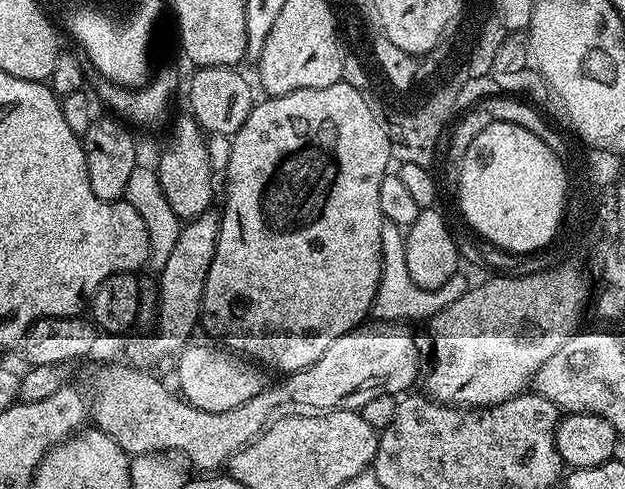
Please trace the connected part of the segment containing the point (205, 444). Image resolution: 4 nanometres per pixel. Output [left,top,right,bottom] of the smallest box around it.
[90,328,422,472]

